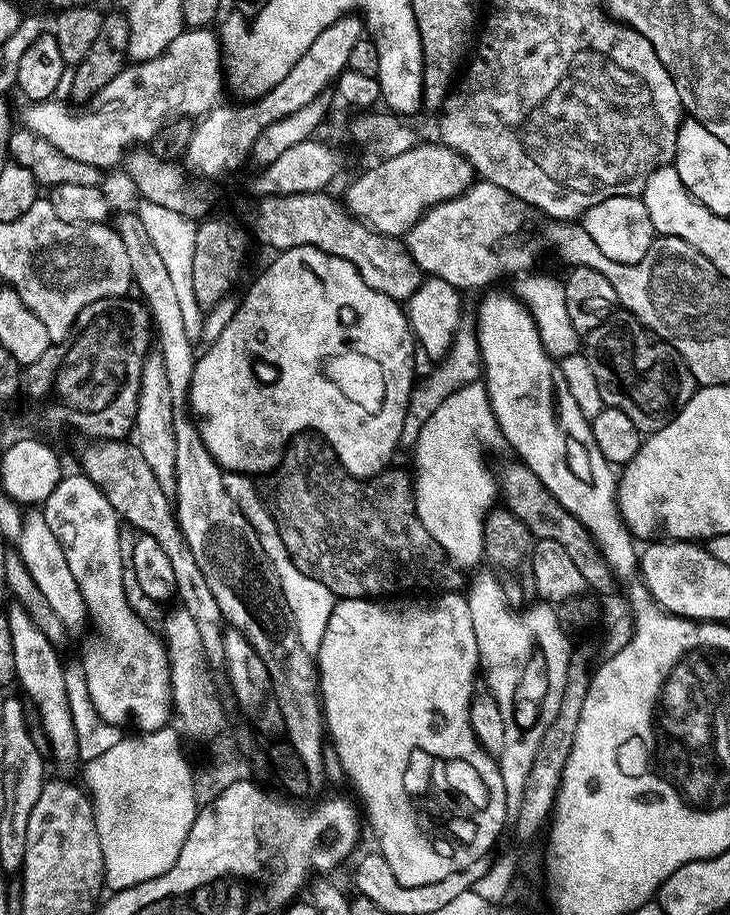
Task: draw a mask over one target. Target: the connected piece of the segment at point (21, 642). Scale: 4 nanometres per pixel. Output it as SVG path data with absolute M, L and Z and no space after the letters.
M17 602L10 603L6 609L10 639L14 645L14 670L20 688L25 692L29 705L36 704L36 712L40 715L39 731L47 738L50 745L50 756L60 764L76 764L76 744L74 721L68 709L66 686L63 682L64 666L60 662L60 652L31 621L30 615Z

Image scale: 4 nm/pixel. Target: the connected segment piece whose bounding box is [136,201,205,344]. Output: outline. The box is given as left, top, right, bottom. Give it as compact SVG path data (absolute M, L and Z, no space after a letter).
M143 201L136 208L140 221L148 235L148 239L154 244L156 254L161 257L166 271L171 279L174 290L179 299L179 309L183 317L183 327L186 338L194 344L202 340L204 309L201 307L197 298L194 296L194 234L196 233L197 223L188 216L181 215L176 210L169 210L164 206Z

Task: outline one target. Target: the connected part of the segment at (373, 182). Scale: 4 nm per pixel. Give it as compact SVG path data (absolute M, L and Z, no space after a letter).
M420 142L405 153L373 163L342 195L348 211L374 231L400 238L434 206L463 196L474 183L472 164L444 143L435 143Z

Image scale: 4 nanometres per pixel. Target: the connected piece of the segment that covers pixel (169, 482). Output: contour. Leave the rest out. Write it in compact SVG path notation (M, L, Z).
M148 354L144 357L144 369L140 375L140 397L136 403L136 422L132 426L131 435L142 458L146 458L150 470L154 470L154 478L158 478L158 486L167 494L175 493L176 490L173 422L170 382L166 382L163 360L158 354Z

